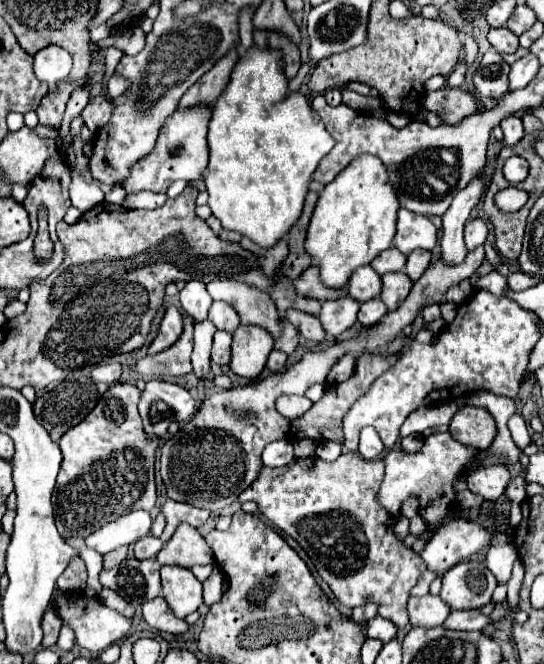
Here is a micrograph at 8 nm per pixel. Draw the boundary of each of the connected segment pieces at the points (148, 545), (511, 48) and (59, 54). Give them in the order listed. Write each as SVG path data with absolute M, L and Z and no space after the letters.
M146 535L142 537L136 545L134 545L134 555L138 559L152 559L158 555L158 551L162 549L162 541L158 537L152 537L152 535Z
M502 27L502 29L490 29L488 41L490 41L490 45L498 53L514 53L518 49L518 37L510 29L506 29L506 27Z
M50 45L34 55L34 73L40 81L54 85L68 77L72 69L72 57L66 49Z

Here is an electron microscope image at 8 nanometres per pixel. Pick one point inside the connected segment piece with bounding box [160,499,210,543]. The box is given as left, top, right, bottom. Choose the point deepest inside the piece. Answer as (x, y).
(175, 513)

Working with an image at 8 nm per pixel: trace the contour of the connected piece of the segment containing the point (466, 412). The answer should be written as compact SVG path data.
M464 405L450 421L450 435L474 449L488 449L496 437L496 421L484 407Z

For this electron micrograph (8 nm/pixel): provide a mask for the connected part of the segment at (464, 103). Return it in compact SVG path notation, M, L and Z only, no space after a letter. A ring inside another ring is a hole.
M450 87L426 93L422 105L428 111L436 113L444 125L458 125L462 119L466 119L476 111L476 101L472 93Z

